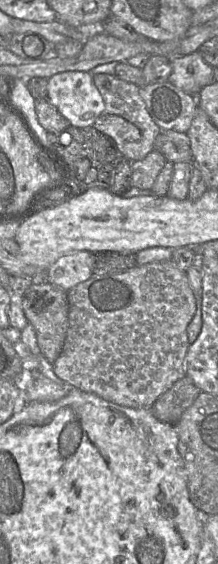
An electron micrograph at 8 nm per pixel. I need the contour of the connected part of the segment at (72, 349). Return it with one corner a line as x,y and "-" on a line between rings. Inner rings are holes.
171,261
154,262
135,266
123,273
93,275
67,292
68,295
68,329
59,357
52,364
54,373
71,386
95,394
109,402
131,408
150,409
155,401
167,392
178,380
185,377
184,362
190,343
187,326
196,311
196,300
189,284
186,271
178,269

